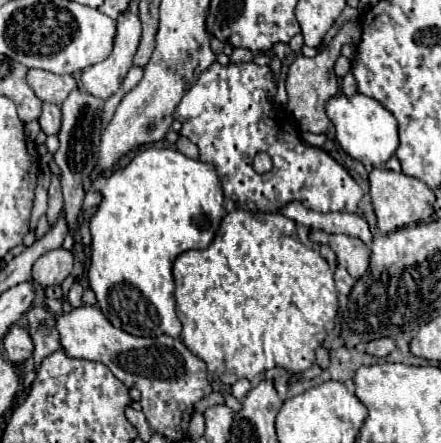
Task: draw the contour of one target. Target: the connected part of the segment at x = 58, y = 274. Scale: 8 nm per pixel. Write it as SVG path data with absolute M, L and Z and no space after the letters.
M51 249L41 255L33 265L33 281L41 287L61 285L73 271L75 257L69 249Z

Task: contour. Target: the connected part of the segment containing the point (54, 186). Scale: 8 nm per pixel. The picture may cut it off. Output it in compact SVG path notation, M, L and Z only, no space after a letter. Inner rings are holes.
M53 175L51 177L51 187L49 187L49 209L47 209L47 219L49 223L53 223L59 215L59 211L63 209L63 195L61 195L61 183L59 177Z

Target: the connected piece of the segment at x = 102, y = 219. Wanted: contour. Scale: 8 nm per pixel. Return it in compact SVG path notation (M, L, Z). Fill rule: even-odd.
M149 147L133 157L133 161L111 175L99 175L93 187L103 193L97 213L91 219L91 265L89 283L97 295L103 315L117 327L139 337L179 337L181 321L175 313L175 283L171 275L177 255L189 249L207 249L225 215L223 189L213 165L189 159L177 149Z

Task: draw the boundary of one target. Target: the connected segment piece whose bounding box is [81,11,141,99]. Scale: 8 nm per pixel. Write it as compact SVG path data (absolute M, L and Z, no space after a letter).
M131 11L121 13L117 19L117 37L111 55L105 61L95 63L83 71L81 89L99 99L109 99L111 95L115 95L129 67L133 65L139 37L141 37L139 17Z

